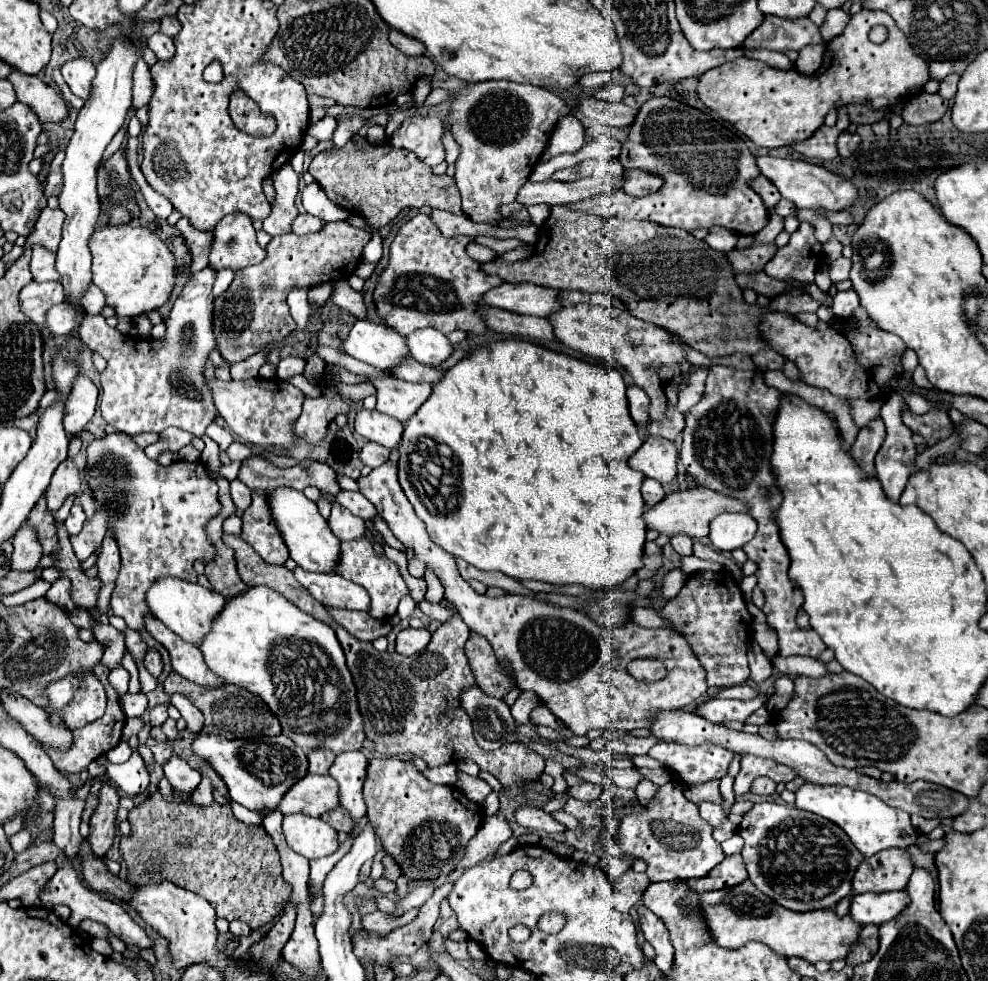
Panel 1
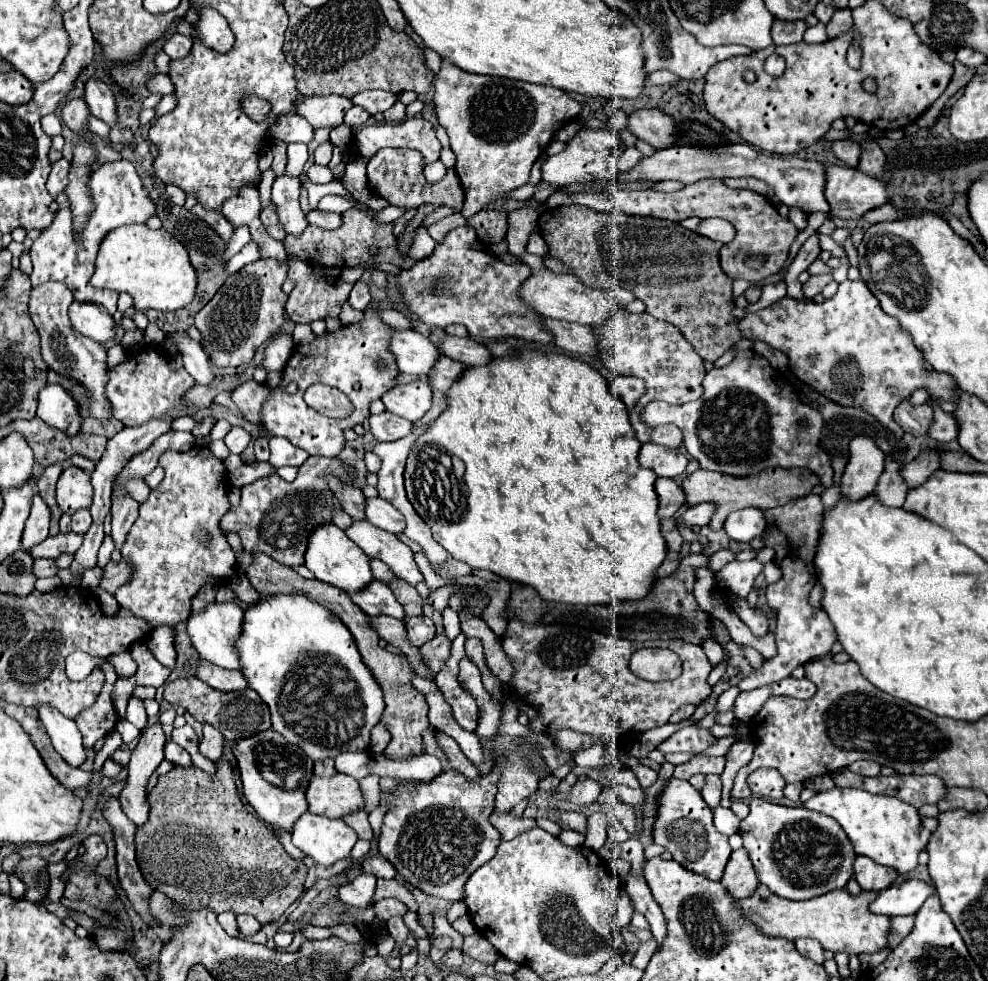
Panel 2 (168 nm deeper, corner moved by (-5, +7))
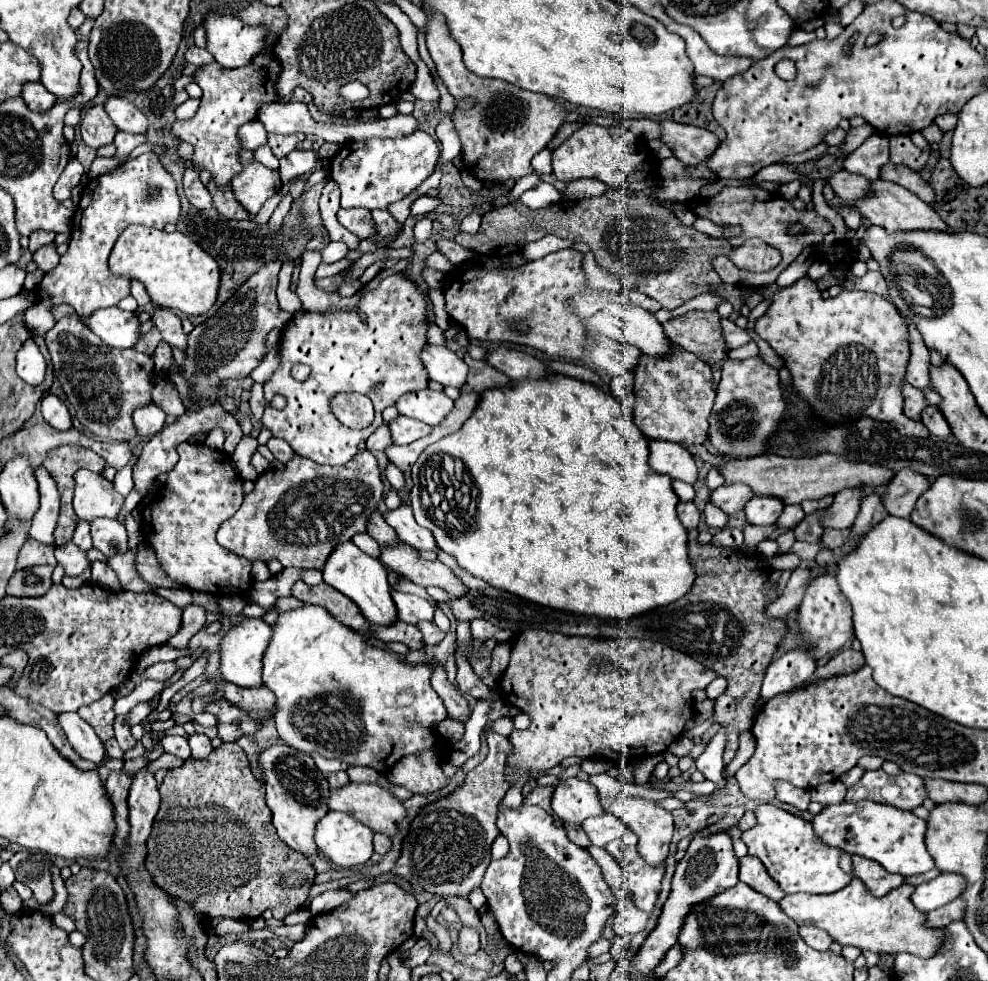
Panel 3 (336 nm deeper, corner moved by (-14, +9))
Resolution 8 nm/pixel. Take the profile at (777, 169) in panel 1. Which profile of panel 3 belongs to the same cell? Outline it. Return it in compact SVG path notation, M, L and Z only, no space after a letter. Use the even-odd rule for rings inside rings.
M882 179L872 181L872 189L874 189L874 193L868 199L854 203L854 207L864 217L868 217L872 225L884 227L888 233L896 233L896 231L950 231L948 225L940 219L940 215L930 205L920 201L920 197L916 197L914 193L910 193L902 187L896 187L894 183L888 183L888 181L884 183Z

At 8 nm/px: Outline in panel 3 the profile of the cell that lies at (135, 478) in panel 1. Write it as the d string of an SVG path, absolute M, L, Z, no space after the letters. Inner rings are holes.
M182 443L178 455L180 461L168 473L162 497L142 509L142 533L146 533L148 543L156 549L168 577L192 591L212 593L214 583L222 593L238 593L240 587L250 587L252 563L222 549L216 543L216 531L242 505L242 479L224 451L200 443Z

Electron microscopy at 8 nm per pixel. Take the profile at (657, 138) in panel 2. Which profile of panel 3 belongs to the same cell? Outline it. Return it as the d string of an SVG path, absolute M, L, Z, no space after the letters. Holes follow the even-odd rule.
M662 121L662 141L672 147L674 157L684 161L686 165L704 163L720 145L720 139L700 127L682 125L674 121Z

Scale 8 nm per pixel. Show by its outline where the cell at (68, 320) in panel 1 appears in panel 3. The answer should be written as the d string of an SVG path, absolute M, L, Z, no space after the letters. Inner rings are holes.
M118 307L98 309L88 317L88 327L110 347L128 349L134 347L140 335L140 321L134 313L120 311Z

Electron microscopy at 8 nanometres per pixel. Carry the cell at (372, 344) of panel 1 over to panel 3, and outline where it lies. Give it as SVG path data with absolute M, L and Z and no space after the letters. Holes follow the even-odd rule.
M426 345L426 349L422 351L422 363L430 379L438 381L440 385L452 385L460 389L466 383L468 365L448 347Z

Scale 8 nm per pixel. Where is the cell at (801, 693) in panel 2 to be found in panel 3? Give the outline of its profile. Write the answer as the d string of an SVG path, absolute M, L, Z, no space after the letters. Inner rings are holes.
M796 647L776 659L766 671L760 695L764 699L772 699L774 695L784 693L794 685L802 685L816 671L818 663L808 655L810 653L804 647Z

